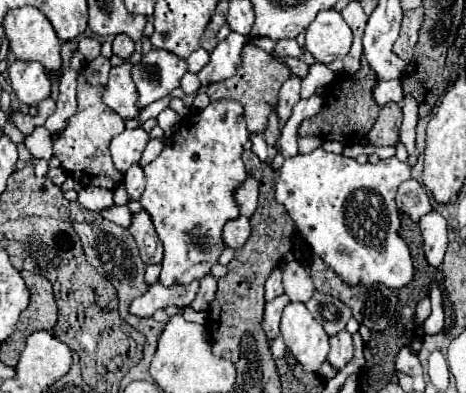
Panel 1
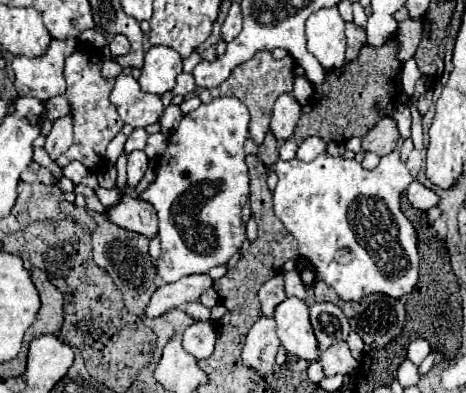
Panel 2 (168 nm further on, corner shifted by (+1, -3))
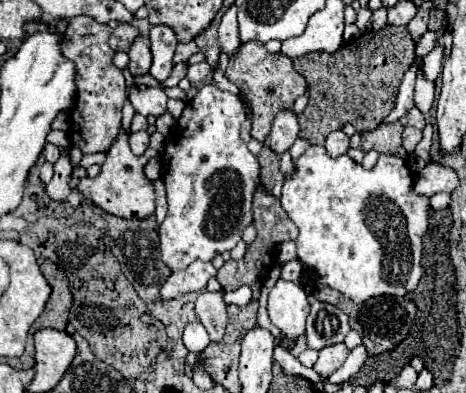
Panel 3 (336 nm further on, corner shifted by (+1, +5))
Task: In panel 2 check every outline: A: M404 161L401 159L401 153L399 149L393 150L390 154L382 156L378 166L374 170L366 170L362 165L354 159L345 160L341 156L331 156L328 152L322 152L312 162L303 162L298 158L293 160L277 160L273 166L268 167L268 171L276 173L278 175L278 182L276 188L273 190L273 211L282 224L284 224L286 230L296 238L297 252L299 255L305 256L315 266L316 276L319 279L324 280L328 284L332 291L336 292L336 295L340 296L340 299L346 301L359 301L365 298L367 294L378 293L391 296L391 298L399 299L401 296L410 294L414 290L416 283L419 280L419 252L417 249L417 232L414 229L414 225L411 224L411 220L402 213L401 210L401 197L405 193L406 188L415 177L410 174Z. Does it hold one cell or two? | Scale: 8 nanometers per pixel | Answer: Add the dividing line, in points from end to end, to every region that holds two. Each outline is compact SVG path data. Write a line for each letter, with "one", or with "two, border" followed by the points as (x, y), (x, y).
A: one

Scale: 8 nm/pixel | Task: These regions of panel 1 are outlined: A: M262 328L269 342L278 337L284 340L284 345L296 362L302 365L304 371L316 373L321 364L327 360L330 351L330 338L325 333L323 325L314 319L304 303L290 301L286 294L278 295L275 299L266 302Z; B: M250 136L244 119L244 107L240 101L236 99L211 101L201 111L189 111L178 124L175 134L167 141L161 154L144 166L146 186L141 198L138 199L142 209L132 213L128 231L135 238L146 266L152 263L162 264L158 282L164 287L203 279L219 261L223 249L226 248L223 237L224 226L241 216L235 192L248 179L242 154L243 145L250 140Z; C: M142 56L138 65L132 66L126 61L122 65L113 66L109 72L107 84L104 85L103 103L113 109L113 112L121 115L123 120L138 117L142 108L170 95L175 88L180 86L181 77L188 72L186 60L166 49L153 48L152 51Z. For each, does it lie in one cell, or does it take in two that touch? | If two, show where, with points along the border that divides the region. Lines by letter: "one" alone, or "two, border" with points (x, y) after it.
A: two, border (290, 301), (281, 311), (279, 322), (280, 336)
B: two, border (142, 209), (144, 208), (148, 213), (156, 235), (162, 244), (162, 263)
C: two, border (132, 66), (131, 78), (136, 86), (137, 104), (141, 108)

